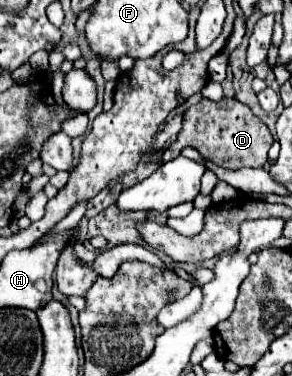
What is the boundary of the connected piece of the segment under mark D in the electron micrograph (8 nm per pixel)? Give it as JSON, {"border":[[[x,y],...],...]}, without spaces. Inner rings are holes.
{"border":[[[201,99],[197,105],[191,105],[185,111],[183,127],[177,135],[177,141],[163,151],[163,161],[175,159],[185,145],[199,149],[199,153],[217,166],[225,169],[261,169],[268,160],[269,147],[273,145],[271,131],[263,121],[259,121],[251,109],[237,99],[223,99],[219,103]]]}

